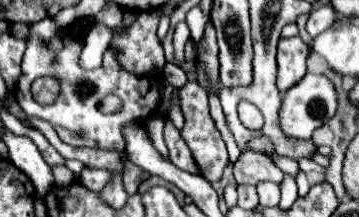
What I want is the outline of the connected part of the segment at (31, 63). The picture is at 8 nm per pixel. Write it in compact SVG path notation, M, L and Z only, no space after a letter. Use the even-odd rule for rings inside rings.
M44 18L30 26L28 48L22 58L22 74L18 78L18 92L16 92L16 100L18 100L20 108L28 116L36 116L36 118L50 122L54 126L54 130L58 132L60 140L66 144L124 150L126 142L124 142L120 128L126 122L144 122L148 116L154 114L154 110L160 102L160 84L152 76L134 76L134 74L126 72L124 68L120 68L120 64L116 62L116 58L110 50L106 50L104 62L100 68L82 70L78 66L78 56L82 52L82 44L78 44L76 40L70 40L66 44L66 48L56 58L52 58L52 54L46 50L46 42L50 38L54 38L58 32L60 32L60 28L52 18ZM38 76L56 76L62 84L62 92L52 106L40 106L38 102L34 102L34 98L30 94L30 84ZM108 94L118 94L122 98L122 108L118 112L104 114L100 110L100 102Z

